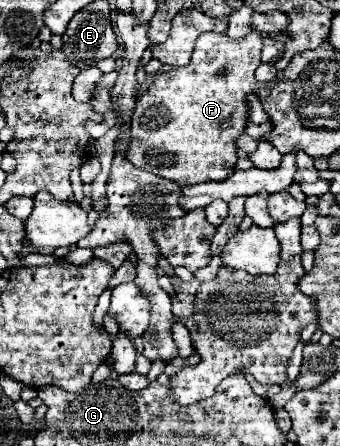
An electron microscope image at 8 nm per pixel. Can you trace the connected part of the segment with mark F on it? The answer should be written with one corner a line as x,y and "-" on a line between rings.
256,30
240,40
232,40
230,36
216,32
200,34
190,64
158,74
150,88
136,100
132,120
140,120
140,140
130,142
130,150
124,158
136,168
150,170
182,186
226,180
230,176
230,168
234,168
238,160
236,138
246,132
248,124
246,96
258,92
260,88
260,82
254,78
254,70
260,66
260,50
262,34

